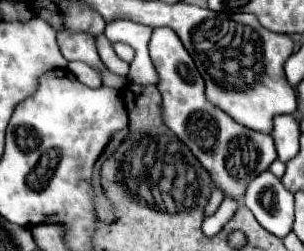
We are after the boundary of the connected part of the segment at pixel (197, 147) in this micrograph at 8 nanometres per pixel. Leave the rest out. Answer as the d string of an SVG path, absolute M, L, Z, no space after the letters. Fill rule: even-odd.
M153 29L149 41L149 55L159 77L157 89L163 97L163 123L193 151L205 171L209 171L213 187L223 191L225 197L241 201L249 181L253 181L257 173L269 169L269 165L277 159L271 135L245 129L205 99L203 77L199 75L191 55L185 51L173 29Z

